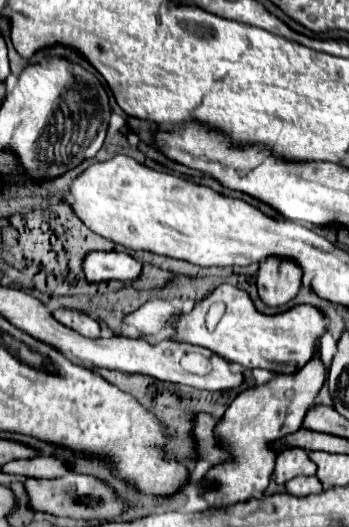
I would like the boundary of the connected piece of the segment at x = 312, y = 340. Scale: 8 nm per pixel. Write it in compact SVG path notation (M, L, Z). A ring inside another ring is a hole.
M232 284L218 286L210 296L206 296L198 306L194 306L192 312L182 314L180 322L174 324L174 328L178 338L192 344L200 344L204 348L212 348L212 352L218 352L228 362L240 364L242 368L250 370L266 368L270 372L280 372L280 374L292 374L298 372L302 366L306 366L306 362L312 360L316 348L320 346L322 334L326 332L324 312L320 312L318 308L302 304L290 308L284 314L266 316L254 308L250 296L244 290ZM224 304L226 312L222 320L215 328L208 328L206 318L210 307L214 305L223 309Z

